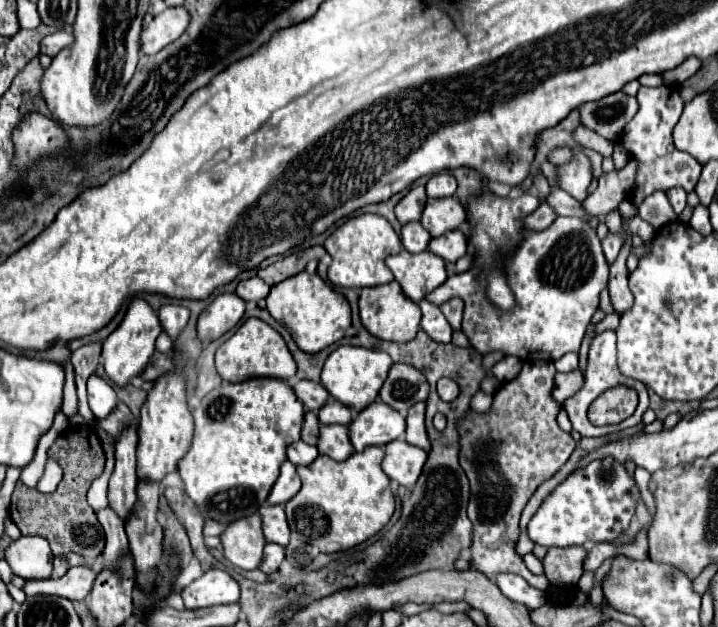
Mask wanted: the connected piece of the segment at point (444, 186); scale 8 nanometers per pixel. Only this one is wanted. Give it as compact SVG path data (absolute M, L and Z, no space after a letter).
M438 173L432 175L426 183L428 197L450 197L456 193L456 179L450 173Z

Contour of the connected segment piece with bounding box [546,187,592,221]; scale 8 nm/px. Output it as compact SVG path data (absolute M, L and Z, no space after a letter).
M550 187L550 193L546 197L546 203L554 209L556 215L574 215L574 217L584 217L584 219L592 219L588 213L582 211L580 201L572 199L572 195L568 195L566 191L560 191L558 187Z

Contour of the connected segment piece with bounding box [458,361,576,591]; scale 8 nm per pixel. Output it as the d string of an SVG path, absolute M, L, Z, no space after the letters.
M532 361L524 363L518 377L512 381L506 381L496 393L492 407L488 413L476 413L468 409L464 419L458 421L458 433L460 433L460 467L464 469L468 481L470 481L470 503L468 503L468 519L474 525L474 539L472 539L472 567L482 571L486 577L494 579L498 573L504 571L524 571L524 579L544 591L548 587L546 577L532 575L522 557L516 553L516 541L518 541L518 523L520 513L526 507L528 499L534 495L536 487L550 479L572 455L576 443L570 437L570 433L564 433L558 423L556 415L560 411L560 403L552 399L552 387L554 387L554 365L550 361Z

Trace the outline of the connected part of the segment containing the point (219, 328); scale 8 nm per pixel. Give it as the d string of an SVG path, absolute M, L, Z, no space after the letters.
M218 295L198 317L198 339L210 343L230 331L244 315L244 301L238 295Z

